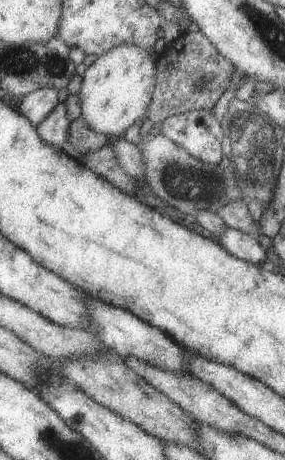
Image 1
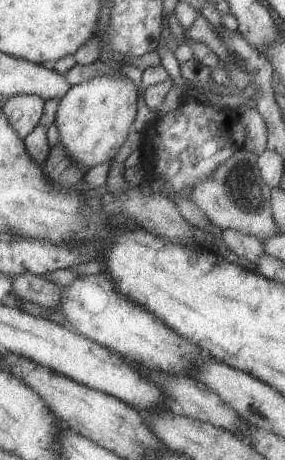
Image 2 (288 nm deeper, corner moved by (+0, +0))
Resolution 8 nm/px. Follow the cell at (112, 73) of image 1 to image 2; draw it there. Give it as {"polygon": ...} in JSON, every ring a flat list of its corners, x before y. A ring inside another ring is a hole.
{"polygon":[[115,70,113,74,101,74,93,80,71,86,69,92,59,100,55,116,59,144,63,144,67,156,83,164,83,168,113,160,119,146,125,142,133,128,137,98,135,84,125,74,121,74,121,70]]}

